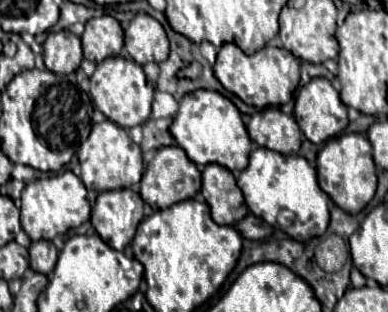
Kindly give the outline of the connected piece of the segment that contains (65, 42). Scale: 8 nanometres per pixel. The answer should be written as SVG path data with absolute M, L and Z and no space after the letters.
M71 31L49 33L43 43L45 67L57 75L69 75L79 69L83 59L82 42Z

